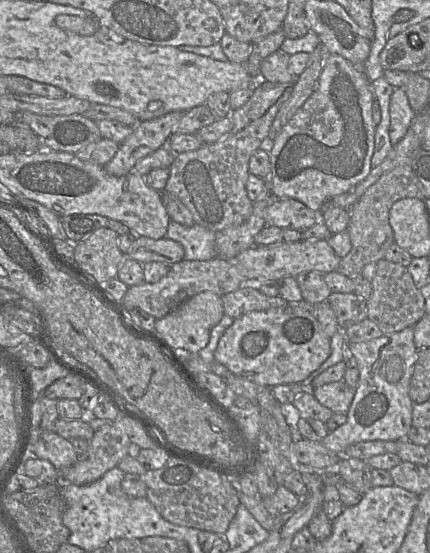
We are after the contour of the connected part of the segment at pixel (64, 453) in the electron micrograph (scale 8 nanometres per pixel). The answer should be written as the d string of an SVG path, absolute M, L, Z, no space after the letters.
M43 431L33 446L33 456L51 462L54 467L66 469L78 461L72 443L53 431Z

